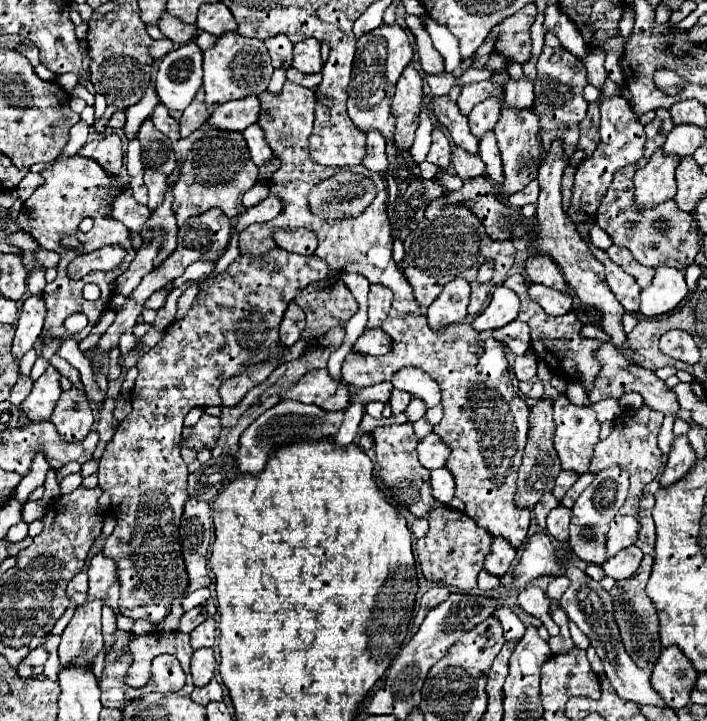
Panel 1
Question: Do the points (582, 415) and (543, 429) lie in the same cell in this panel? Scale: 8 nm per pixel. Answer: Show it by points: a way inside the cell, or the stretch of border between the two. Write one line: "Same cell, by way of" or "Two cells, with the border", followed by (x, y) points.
Two cells, with the border (553, 402), (554, 447), (556, 453), (559, 455), (562, 469)

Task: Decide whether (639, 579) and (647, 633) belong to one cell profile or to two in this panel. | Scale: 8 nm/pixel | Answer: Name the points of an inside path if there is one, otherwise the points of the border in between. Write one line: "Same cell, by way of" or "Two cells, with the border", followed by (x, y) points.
Same cell, by way of (639, 606)

